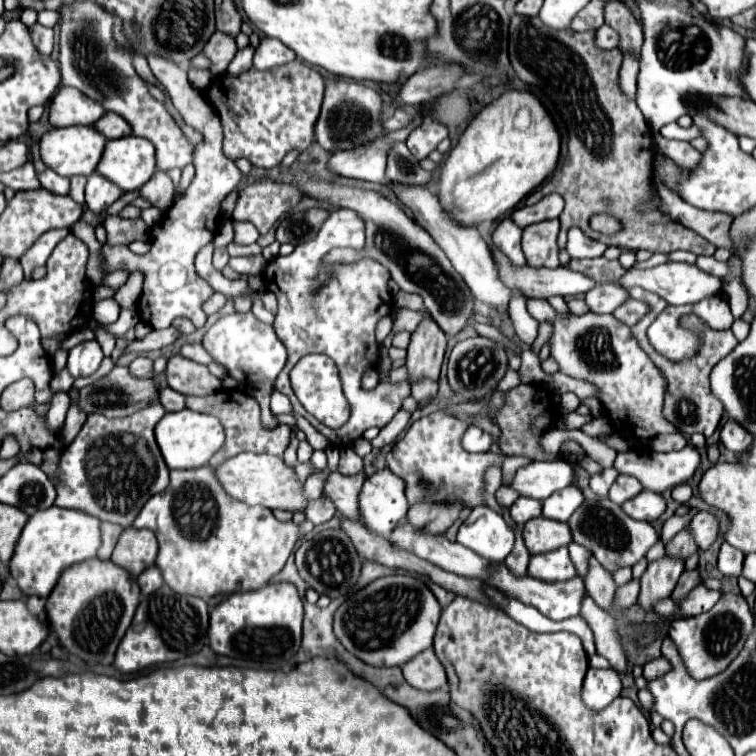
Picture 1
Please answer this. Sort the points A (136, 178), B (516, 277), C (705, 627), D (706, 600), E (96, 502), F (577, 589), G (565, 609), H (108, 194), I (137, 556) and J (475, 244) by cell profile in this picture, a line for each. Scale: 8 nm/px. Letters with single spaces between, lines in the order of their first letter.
A
B
C
D
E
F G
H
I
J

